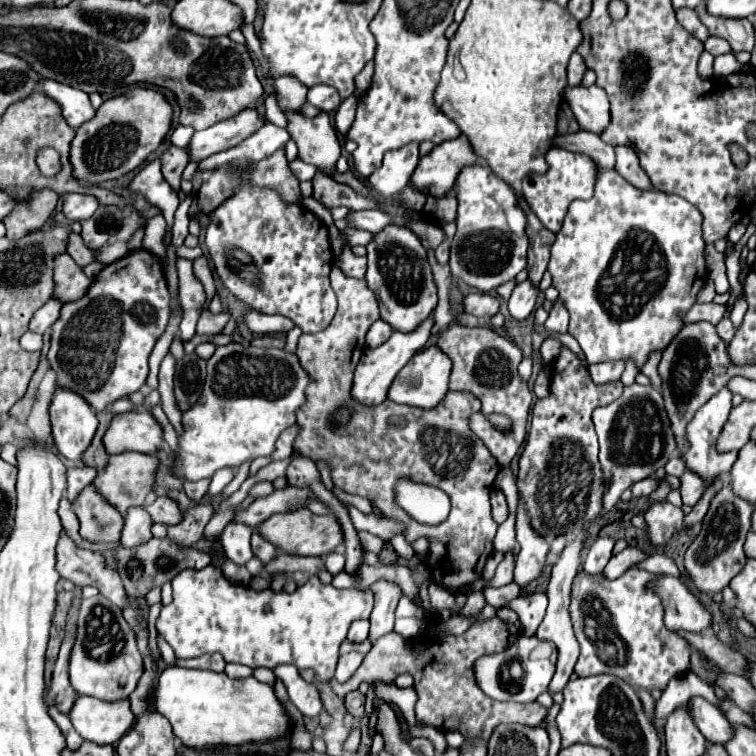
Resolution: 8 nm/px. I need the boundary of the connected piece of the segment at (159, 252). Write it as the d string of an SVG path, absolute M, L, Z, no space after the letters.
M157 213L155 217L151 217L147 221L145 237L143 237L143 249L147 249L147 251L155 253L157 257L161 257L161 261L165 265L167 247L163 245L163 235L165 235L165 219L163 219L163 213Z

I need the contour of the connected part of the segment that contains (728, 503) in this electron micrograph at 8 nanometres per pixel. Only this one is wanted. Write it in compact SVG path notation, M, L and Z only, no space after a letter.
M725 485L711 501L711 507L703 519L699 535L693 539L685 553L685 573L693 585L707 595L721 593L729 581L743 569L747 557L743 553L743 543L751 531L751 513L753 505L733 495L731 487Z

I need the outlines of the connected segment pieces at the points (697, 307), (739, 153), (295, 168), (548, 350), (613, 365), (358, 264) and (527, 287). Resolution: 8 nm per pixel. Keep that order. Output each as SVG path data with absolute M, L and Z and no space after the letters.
M695 303L689 311L683 311L681 319L685 323L695 323L695 321L709 321L717 325L723 315L725 315L725 305L715 305L715 303Z
M731 143L729 149L731 149L731 159L733 159L733 163L735 163L737 167L745 167L745 165L747 165L747 151L743 151L737 143Z
M295 159L295 161L291 163L291 171L293 171L293 175L295 175L299 181L311 181L313 175L315 175L315 171L317 171L317 167L307 165L307 163L301 163L299 159Z
M545 339L539 353L541 353L541 357L543 357L545 363L551 363L551 361L557 357L559 349L561 349L561 343L559 343L559 341L555 341L555 339Z
M623 361L597 363L597 365L589 365L589 373L595 383L607 383L607 381L617 381L623 373L623 367L625 367Z
M345 251L341 257L341 271L349 277L357 277L363 279L365 275L365 267L367 267L367 259L365 257L357 257L351 251Z
M525 279L515 285L511 297L509 297L509 313L515 319L525 319L535 309L539 297L539 289L531 283L531 279Z

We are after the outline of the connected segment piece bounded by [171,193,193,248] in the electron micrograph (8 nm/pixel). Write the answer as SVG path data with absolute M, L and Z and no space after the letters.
M191 193L185 195L185 199L181 201L174 215L174 224L172 227L171 245L176 248L184 244L184 240L189 234L188 226L190 218L188 216L189 208L193 200Z

